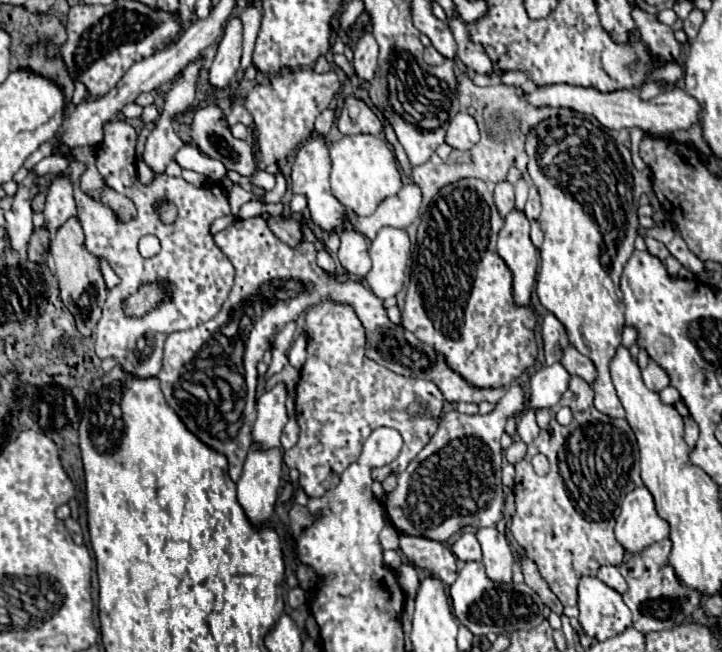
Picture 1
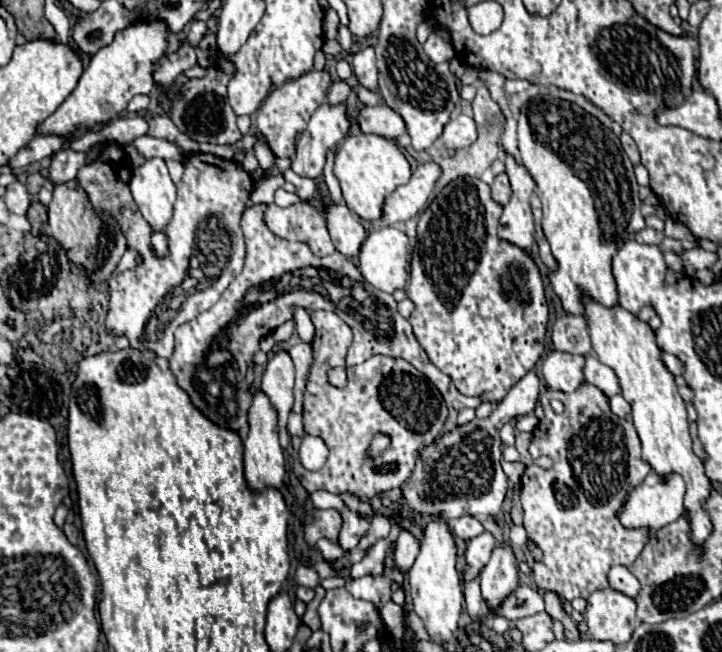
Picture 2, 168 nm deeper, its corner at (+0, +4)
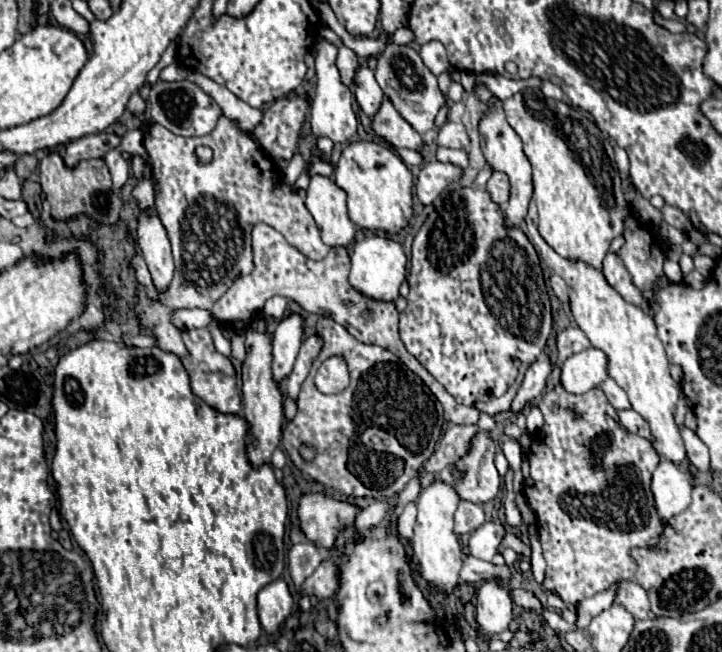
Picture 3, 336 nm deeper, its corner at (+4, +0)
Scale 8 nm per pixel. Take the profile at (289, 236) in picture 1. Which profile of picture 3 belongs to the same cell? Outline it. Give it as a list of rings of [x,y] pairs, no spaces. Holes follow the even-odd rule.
[[[226,116],[218,122],[218,128],[210,132],[210,136],[202,138],[182,138],[172,134],[170,130],[162,128],[160,124],[152,124],[144,136],[144,148],[152,159],[152,178],[156,180],[156,208],[162,216],[162,224],[168,232],[168,238],[172,242],[174,252],[174,264],[176,272],[170,282],[170,286],[158,294],[156,300],[148,298],[146,288],[136,288],[136,306],[134,316],[146,332],[150,332],[156,338],[156,346],[164,352],[172,352],[176,356],[186,354],[186,346],[182,344],[180,330],[172,324],[172,312],[182,308],[212,308],[212,304],[226,292],[226,288],[232,284],[232,280],[238,274],[252,272],[252,250],[250,250],[250,232],[256,222],[266,222],[274,226],[286,242],[294,248],[298,248],[304,256],[310,260],[322,260],[328,254],[328,246],[322,244],[320,232],[314,224],[314,218],[304,206],[304,192],[292,190],[290,186],[280,184],[276,166],[270,162],[270,158],[252,142],[250,134],[240,132],[234,122],[230,122]],[[208,144],[214,150],[214,158],[208,164],[202,164],[196,156],[196,146]],[[186,270],[200,270],[200,284],[192,282],[192,278],[186,274]]]

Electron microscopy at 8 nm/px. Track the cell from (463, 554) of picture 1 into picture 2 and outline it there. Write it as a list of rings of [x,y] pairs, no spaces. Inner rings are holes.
[[[460,516],[460,518],[454,518],[454,520],[450,522],[450,526],[452,526],[454,534],[456,534],[458,538],[462,538],[462,540],[470,540],[470,538],[474,538],[474,536],[478,536],[478,534],[484,532],[480,520],[474,518],[474,516]]]

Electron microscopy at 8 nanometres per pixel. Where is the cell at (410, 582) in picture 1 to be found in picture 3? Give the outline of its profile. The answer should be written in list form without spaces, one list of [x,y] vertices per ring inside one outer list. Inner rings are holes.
[[[410,502],[410,504],[404,508],[402,516],[398,518],[398,524],[396,524],[396,536],[398,536],[400,540],[404,540],[404,542],[410,542],[414,524],[416,524],[416,506]]]

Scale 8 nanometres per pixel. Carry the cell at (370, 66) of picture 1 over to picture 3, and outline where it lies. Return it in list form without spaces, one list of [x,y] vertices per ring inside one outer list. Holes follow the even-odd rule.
[[[360,66],[356,70],[356,78],[354,78],[354,84],[356,84],[356,100],[360,104],[360,108],[368,114],[368,116],[374,116],[374,112],[380,108],[382,100],[384,100],[384,94],[382,94],[382,88],[378,86],[378,82],[374,80],[374,72],[368,68],[368,66]]]

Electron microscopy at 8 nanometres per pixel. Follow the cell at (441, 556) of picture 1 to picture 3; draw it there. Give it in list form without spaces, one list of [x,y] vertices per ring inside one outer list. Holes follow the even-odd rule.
[[[468,556],[462,564],[462,570],[460,570],[460,578],[464,582],[472,582],[472,584],[478,584],[482,580],[502,580],[504,584],[508,584],[508,578],[510,578],[510,570],[508,566],[492,566],[490,562],[484,562],[484,560],[478,560],[474,556]]]

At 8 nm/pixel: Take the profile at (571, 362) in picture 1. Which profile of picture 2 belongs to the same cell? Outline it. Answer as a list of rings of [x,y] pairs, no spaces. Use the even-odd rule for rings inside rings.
[[[590,354],[586,356],[584,374],[586,374],[586,382],[598,386],[608,398],[614,396],[614,394],[620,394],[618,376],[614,374],[614,370],[608,368],[608,366],[604,366],[598,358],[594,358],[594,356],[590,356]]]

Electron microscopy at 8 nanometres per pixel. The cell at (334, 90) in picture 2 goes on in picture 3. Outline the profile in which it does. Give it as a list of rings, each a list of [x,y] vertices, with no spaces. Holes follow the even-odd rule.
[[[342,46],[340,52],[338,52],[338,58],[336,58],[336,66],[338,66],[338,72],[340,72],[340,78],[342,78],[342,84],[346,86],[352,86],[352,78],[354,78],[354,72],[358,68],[358,56]]]

